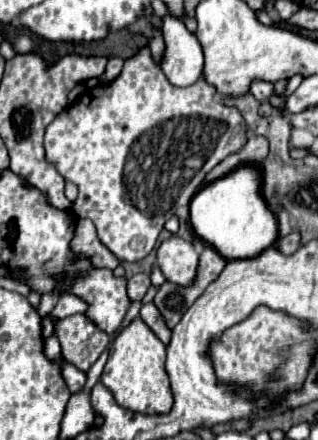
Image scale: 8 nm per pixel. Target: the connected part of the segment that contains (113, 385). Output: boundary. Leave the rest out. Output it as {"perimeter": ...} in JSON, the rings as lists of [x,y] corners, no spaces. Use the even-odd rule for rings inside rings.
{"perimeter":[[[135,318],[109,344],[109,358],[101,374],[101,382],[111,390],[119,406],[141,414],[167,414],[173,408],[173,394],[165,374],[165,344],[151,328]]]}

